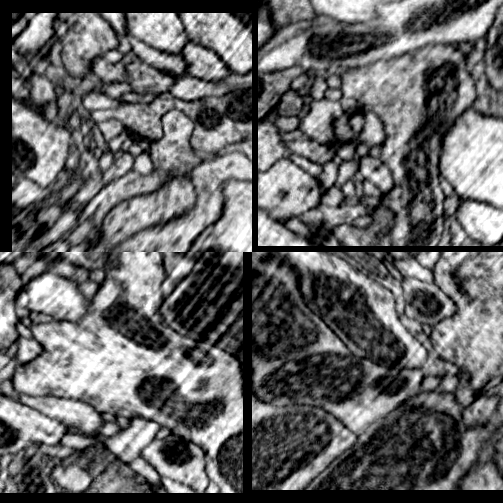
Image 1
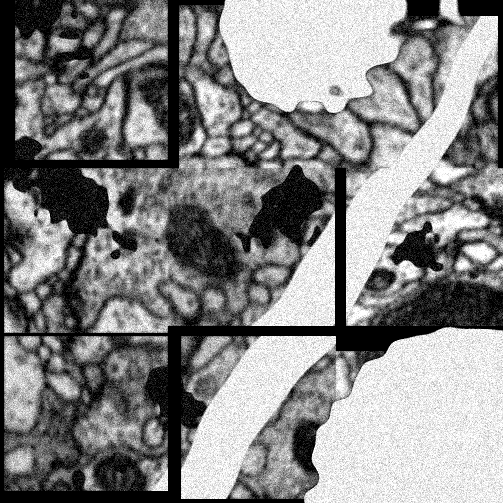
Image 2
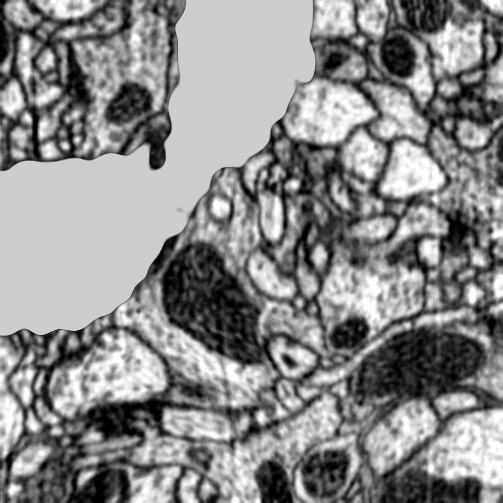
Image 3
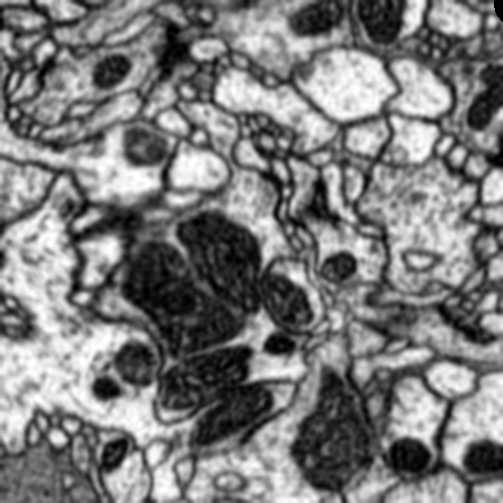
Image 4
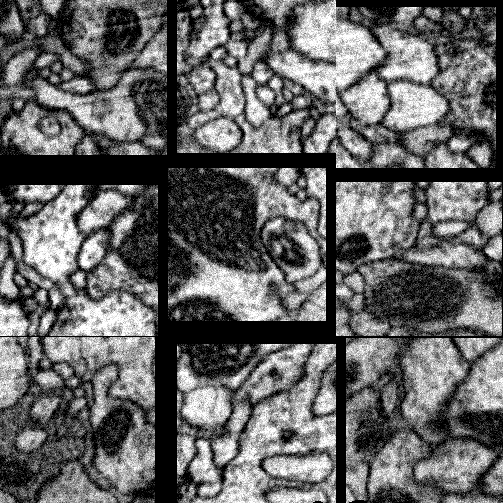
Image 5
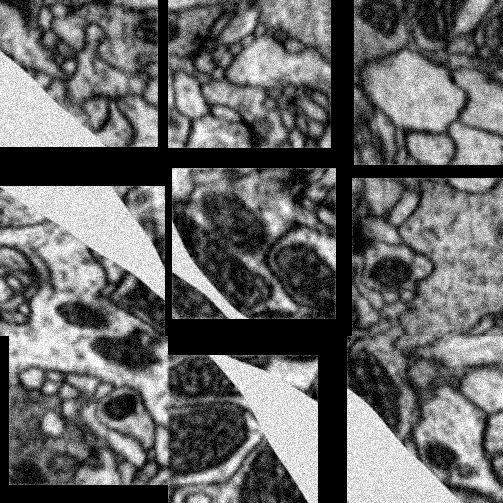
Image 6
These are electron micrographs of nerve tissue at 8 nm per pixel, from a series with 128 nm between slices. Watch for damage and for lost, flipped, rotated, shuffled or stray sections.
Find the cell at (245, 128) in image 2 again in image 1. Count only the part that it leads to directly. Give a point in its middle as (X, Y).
(262, 137)

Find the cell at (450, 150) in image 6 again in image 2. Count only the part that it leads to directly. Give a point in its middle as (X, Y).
(347, 133)

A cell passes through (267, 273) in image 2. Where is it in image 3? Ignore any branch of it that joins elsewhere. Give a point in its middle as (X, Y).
(293, 361)

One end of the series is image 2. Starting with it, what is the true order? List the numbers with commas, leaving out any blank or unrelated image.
2, 3, 5, 4, 6, 1

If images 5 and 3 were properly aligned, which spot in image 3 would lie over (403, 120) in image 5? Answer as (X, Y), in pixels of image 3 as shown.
(409, 192)

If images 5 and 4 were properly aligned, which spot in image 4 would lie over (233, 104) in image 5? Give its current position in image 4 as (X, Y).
(220, 142)

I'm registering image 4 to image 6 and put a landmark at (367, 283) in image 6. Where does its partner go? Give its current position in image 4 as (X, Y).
(325, 272)

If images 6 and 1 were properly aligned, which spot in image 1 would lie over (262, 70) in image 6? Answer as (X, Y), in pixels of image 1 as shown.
(327, 132)

